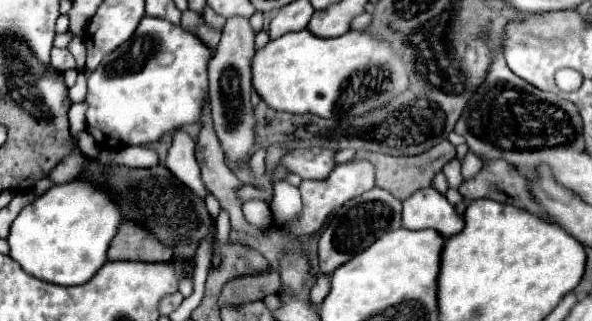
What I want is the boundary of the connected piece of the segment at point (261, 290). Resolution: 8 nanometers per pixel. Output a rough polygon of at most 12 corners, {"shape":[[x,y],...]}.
{"shape":[[274,269],[238,277],[222,287],[220,305],[278,293]]}

